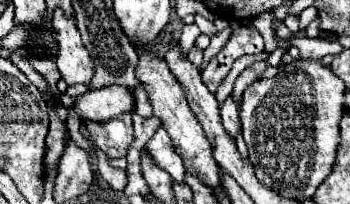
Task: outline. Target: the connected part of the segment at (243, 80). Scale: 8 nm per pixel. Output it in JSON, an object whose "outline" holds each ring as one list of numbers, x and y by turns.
{"outline":[[264,60,254,62,252,66,248,66,248,68,238,76,238,80,236,80,236,84,234,84,234,92,232,92,236,102,242,98,242,92,244,92,244,90,246,90,246,88,248,88,248,86,266,70,266,66,268,66,268,64,266,64]]}

